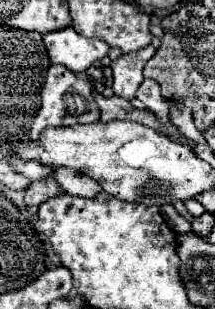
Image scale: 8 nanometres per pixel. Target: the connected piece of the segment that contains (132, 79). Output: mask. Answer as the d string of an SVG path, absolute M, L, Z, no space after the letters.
M147 46L143 50L131 52L131 54L121 54L113 64L113 90L117 96L131 100L135 98L135 92L139 84L145 80L143 78L143 66L147 60L155 54L153 46Z

